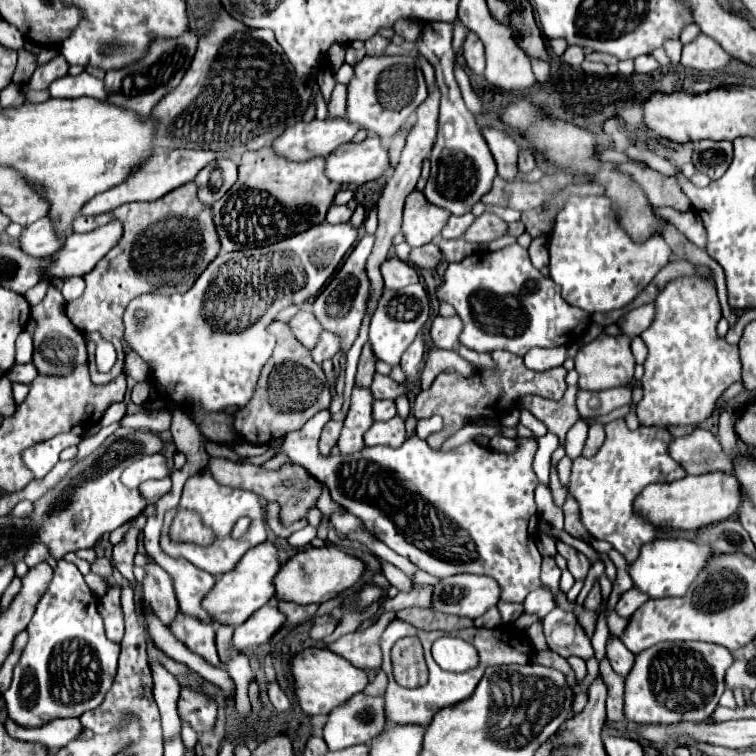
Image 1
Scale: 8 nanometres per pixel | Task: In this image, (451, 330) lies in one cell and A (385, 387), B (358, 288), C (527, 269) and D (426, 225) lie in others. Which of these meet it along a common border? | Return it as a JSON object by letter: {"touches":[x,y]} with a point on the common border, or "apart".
{"A":"apart","B":"apart","C":{"touches":[461,328]},"D":"apart"}

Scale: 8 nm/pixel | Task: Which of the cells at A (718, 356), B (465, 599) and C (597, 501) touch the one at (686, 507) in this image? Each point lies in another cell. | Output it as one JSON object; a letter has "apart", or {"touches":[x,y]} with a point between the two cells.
{"A":"apart","B":"apart","C":{"touches":[641,491]}}

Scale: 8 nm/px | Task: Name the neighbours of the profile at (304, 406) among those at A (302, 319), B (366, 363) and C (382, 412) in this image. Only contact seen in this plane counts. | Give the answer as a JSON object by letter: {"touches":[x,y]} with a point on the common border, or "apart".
{"A":{"touches":[296,338]},"B":"apart","C":"apart"}

